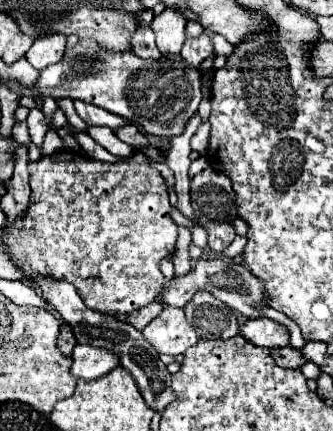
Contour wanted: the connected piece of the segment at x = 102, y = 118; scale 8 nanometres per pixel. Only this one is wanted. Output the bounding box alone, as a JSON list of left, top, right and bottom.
[75,102,127,130]

